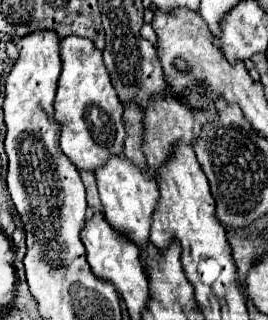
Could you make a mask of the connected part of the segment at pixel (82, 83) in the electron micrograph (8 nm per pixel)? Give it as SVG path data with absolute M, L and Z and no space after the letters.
M67 36L59 42L61 76L55 96L55 120L61 128L61 150L77 168L95 170L107 158L123 154L125 128L121 120L121 100L115 96L109 72L103 64L101 50L91 40Z

